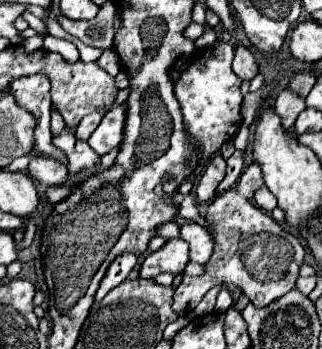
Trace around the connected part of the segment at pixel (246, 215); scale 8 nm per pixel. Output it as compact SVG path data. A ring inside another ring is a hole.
M252 163L240 177L238 185L218 195L208 207L206 219L214 225L214 253L206 263L206 273L200 277L184 275L182 283L174 289L172 309L178 315L188 315L200 299L214 285L236 285L256 307L280 299L294 289L300 265L304 261L304 247L296 235L278 225L268 213L254 205L254 191L264 185L260 165Z

